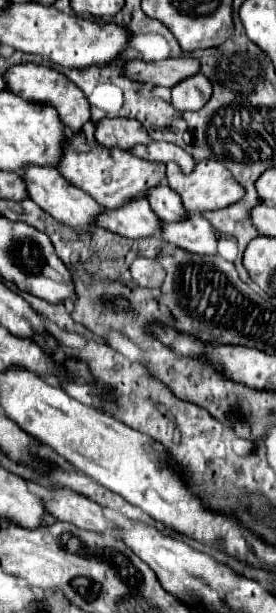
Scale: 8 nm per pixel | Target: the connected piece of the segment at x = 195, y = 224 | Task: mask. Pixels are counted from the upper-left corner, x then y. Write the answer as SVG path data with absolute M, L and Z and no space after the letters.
M191 214L191 222L173 222L163 224L163 234L167 242L189 250L193 254L213 256L217 254L217 232L209 220L201 214Z

